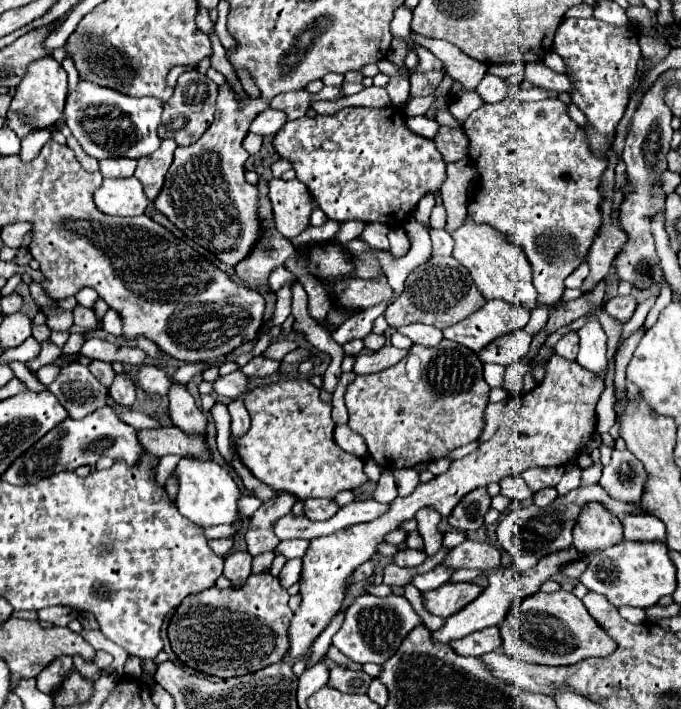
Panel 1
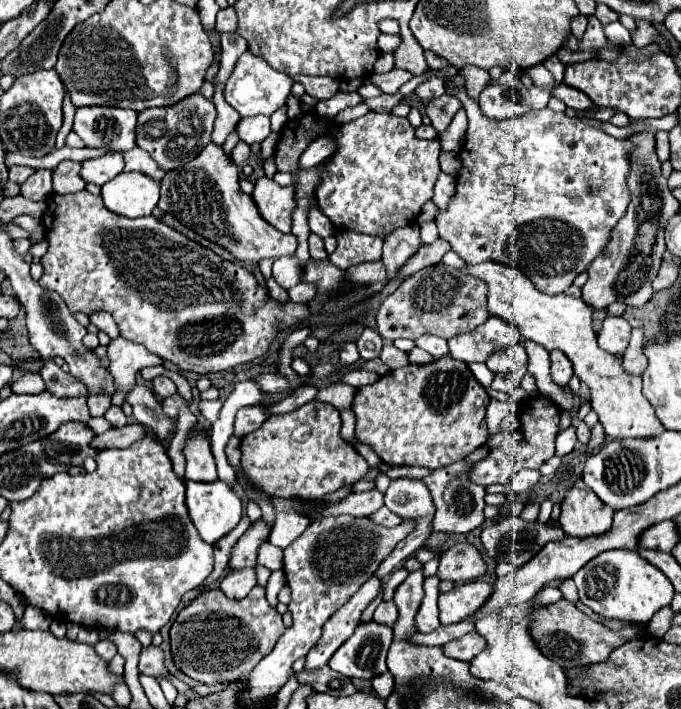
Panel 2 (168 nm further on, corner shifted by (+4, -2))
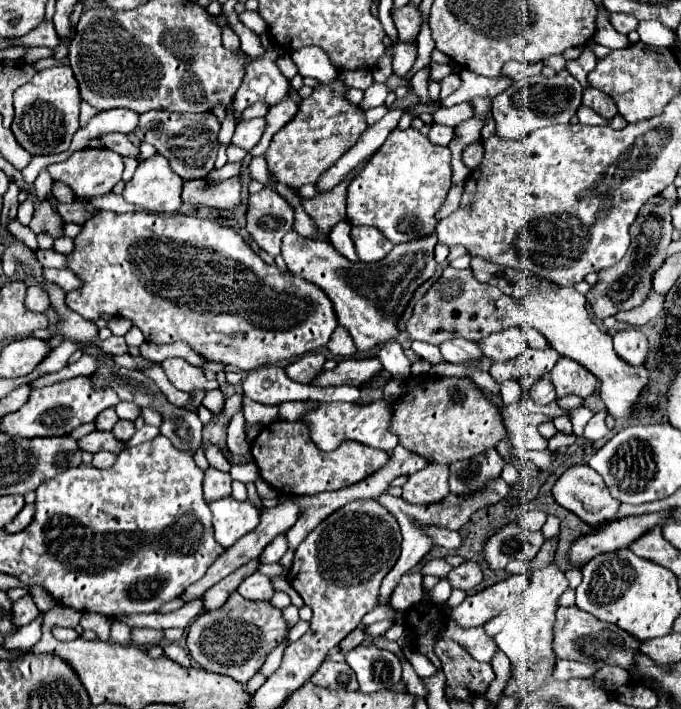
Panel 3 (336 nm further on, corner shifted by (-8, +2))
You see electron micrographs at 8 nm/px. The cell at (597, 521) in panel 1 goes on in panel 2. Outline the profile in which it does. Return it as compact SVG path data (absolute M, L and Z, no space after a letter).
M582 478L576 480L564 494L560 508L560 526L568 536L596 536L608 532L612 526L614 510L604 506L604 502L600 502L600 498L596 498L596 494L584 486Z

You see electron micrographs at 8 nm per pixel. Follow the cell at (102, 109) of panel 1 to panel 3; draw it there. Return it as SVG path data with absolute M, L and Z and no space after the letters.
M112 108L112 110L104 110L104 112L98 112L86 128L80 128L76 134L74 134L74 140L72 140L72 146L68 148L68 152L64 152L64 156L68 158L74 150L80 150L80 148L86 148L88 146L88 138L94 138L94 136L102 136L102 134L110 134L110 132L118 132L118 134L134 134L138 126L138 114L134 110L128 110L128 108Z

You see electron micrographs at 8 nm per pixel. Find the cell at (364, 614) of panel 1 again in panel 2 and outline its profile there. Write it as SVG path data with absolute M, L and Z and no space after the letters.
M368 622L358 624L356 632L336 650L328 666L348 678L372 680L384 672L386 654L392 644L392 628Z

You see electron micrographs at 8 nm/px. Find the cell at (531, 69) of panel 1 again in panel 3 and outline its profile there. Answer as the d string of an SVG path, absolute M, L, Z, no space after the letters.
M586 88L584 90L584 94L582 94L582 106L592 108L594 112L606 116L608 120L614 118L614 114L618 112L616 104L612 102L612 98L608 94L604 94L602 90L596 90L596 88Z

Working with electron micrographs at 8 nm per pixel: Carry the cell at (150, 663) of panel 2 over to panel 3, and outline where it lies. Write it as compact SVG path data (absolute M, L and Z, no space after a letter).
M134 628L132 630L132 642L138 646L156 646L162 644L164 632L150 630L150 628Z

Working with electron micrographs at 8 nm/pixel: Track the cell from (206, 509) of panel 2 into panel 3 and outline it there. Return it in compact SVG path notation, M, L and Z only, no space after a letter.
M232 496L220 498L216 502L208 504L212 510L212 524L214 524L214 536L216 542L224 548L232 546L238 538L254 530L260 522L260 512L254 508L248 500L238 502Z

